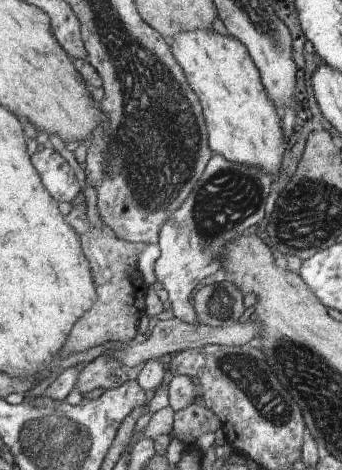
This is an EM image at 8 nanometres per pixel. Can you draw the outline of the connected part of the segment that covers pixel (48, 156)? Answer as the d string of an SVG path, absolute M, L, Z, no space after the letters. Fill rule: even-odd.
M45 148L33 154L33 166L40 172L40 178L49 194L57 202L70 202L79 194L79 182L69 164L55 152L54 148Z

